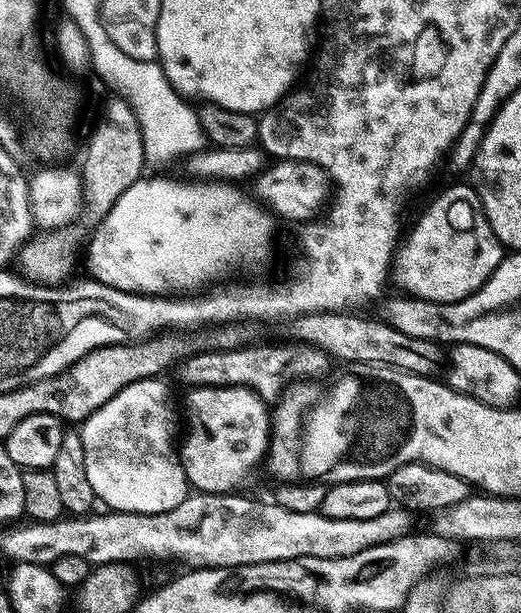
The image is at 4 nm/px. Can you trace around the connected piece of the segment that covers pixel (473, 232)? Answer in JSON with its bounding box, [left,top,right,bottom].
[391,183,503,303]

